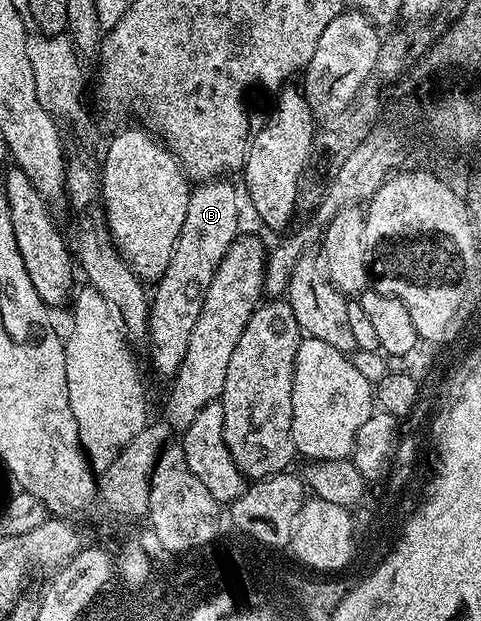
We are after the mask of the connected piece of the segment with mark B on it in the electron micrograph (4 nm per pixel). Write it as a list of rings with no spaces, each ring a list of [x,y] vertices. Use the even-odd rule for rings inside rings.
[[[231,180],[206,181],[189,192],[186,219],[178,234],[174,255],[170,255],[166,271],[162,271],[150,293],[146,346],[152,356],[153,371],[165,379],[175,377],[182,367],[186,347],[190,344],[190,331],[194,331],[194,323],[198,323],[210,279],[214,279],[218,263],[222,263],[226,251],[241,232],[240,201],[236,198],[235,187],[228,181]]]

